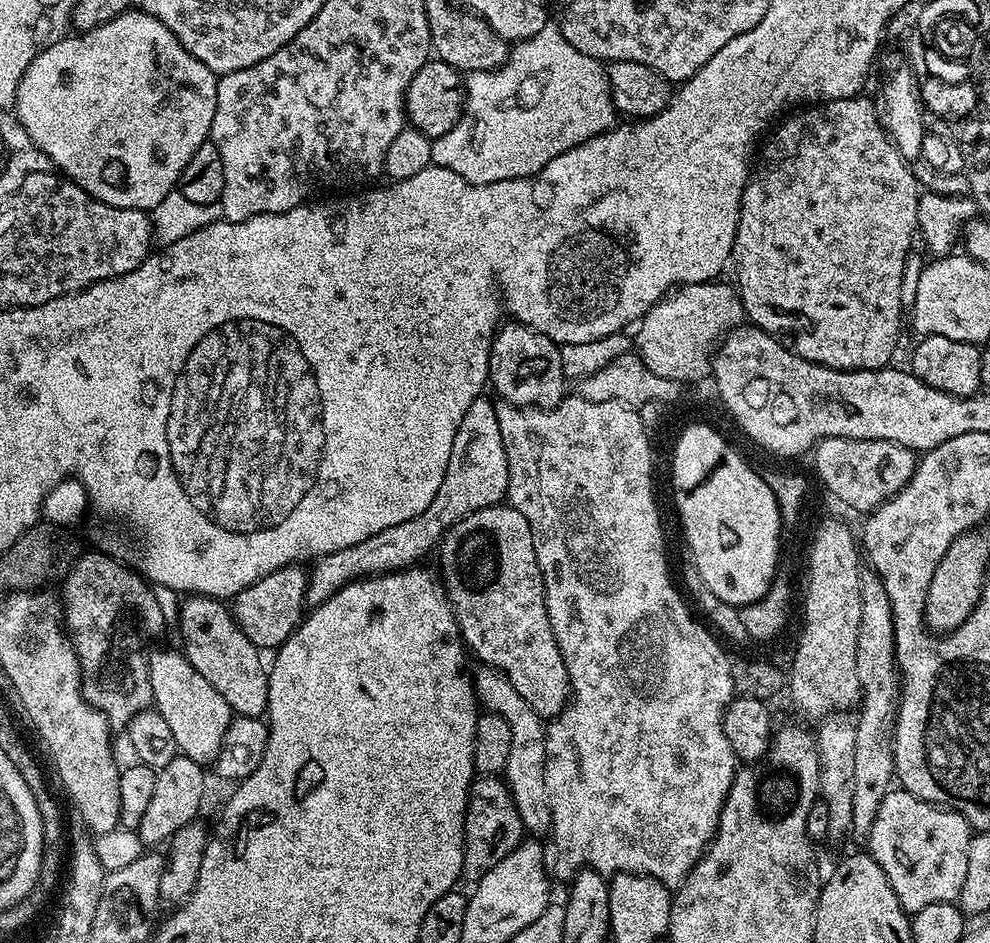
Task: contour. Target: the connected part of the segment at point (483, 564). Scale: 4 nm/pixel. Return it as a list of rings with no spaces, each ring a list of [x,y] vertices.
[[[501,502],[494,505],[493,508],[478,510],[466,518],[462,518],[454,526],[450,526],[450,530],[442,537],[438,545],[439,552],[440,568],[438,567],[438,572],[442,577],[444,591],[448,594],[448,601],[451,602],[453,610],[456,611],[456,621],[460,627],[460,637],[464,640],[467,651],[471,655],[473,652],[480,659],[480,662],[483,662],[487,667],[495,668],[497,672],[501,672],[510,682],[510,686],[514,686],[514,690],[518,690],[518,694],[522,694],[522,698],[526,698],[526,702],[530,702],[530,706],[539,716],[542,718],[555,718],[559,716],[569,703],[570,683],[568,680],[568,671],[566,670],[566,662],[558,650],[558,642],[554,638],[554,630],[550,626],[550,614],[546,610],[544,574],[538,566],[538,558],[534,550],[534,538],[530,534],[530,522],[526,522],[526,518],[522,518],[522,514],[518,509]]]

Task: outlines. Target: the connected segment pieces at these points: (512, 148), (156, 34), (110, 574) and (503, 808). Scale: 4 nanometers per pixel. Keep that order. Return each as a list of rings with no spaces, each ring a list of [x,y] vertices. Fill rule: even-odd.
[[[556,26],[543,28],[542,31],[534,34],[528,40],[519,41],[509,51],[508,60],[505,64],[501,64],[499,68],[494,68],[490,72],[467,73],[463,85],[464,112],[449,132],[432,141],[432,163],[442,166],[446,170],[454,170],[454,174],[462,174],[462,178],[466,178],[466,182],[471,184],[489,184],[490,182],[535,176],[537,172],[542,170],[542,166],[546,166],[546,162],[558,158],[560,154],[566,154],[566,150],[608,131],[618,120],[616,107],[612,105],[612,91],[608,85],[608,73],[605,65],[592,56],[582,54],[582,50],[574,50],[574,46],[570,46],[570,42],[566,42],[566,38],[560,33],[559,27]]]
[[[143,10],[123,12],[118,14],[118,18],[94,30],[71,35],[65,40],[53,39],[48,47],[41,50],[30,62],[30,66],[26,66],[26,72],[18,82],[14,115],[26,130],[26,134],[30,134],[34,146],[38,146],[38,150],[42,150],[46,158],[50,158],[53,169],[59,170],[67,179],[73,180],[95,200],[101,200],[115,208],[154,209],[158,206],[158,202],[162,202],[162,198],[166,198],[166,194],[173,192],[179,185],[182,170],[186,170],[186,162],[194,158],[194,150],[209,143],[218,98],[217,73],[210,71],[202,62],[198,62],[198,58],[191,56],[178,42],[178,38],[174,38],[174,34],[170,34],[170,30],[166,30],[166,26],[158,22],[158,18]]]
[[[85,551],[67,576],[63,577],[62,600],[66,605],[66,631],[80,659],[84,699],[104,713],[109,725],[127,726],[137,714],[153,707],[148,669],[149,653],[144,652],[144,640],[158,635],[163,630],[164,608],[160,605],[159,598],[151,592],[153,589],[149,581],[139,572],[103,551],[95,551]]]
[[[477,775],[473,779],[470,790],[468,791],[468,805],[464,815],[464,870],[463,879],[475,882],[483,878],[506,854],[510,854],[525,839],[526,829],[518,806],[512,800],[512,791],[509,790],[507,783],[499,775],[482,776]]]

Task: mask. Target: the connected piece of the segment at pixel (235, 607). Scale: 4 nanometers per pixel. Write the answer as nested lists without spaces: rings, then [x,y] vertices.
[[[289,566],[279,568],[274,574],[254,582],[249,588],[241,590],[231,601],[232,617],[236,624],[254,642],[254,646],[261,650],[275,650],[292,637],[296,627],[306,615],[306,601],[308,599],[308,577],[303,567]]]

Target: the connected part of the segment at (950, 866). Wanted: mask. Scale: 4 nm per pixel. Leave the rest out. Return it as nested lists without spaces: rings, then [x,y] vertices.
[[[903,790],[889,791],[866,837],[868,855],[882,866],[898,902],[911,914],[934,902],[952,902],[966,882],[966,858],[974,835],[962,814]]]

